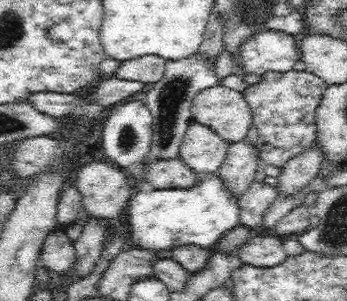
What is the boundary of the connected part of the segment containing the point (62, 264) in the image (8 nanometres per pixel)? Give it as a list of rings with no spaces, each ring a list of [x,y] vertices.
[[[56,228],[48,234],[39,258],[48,270],[70,274],[76,257],[73,240],[66,235],[66,230]]]

